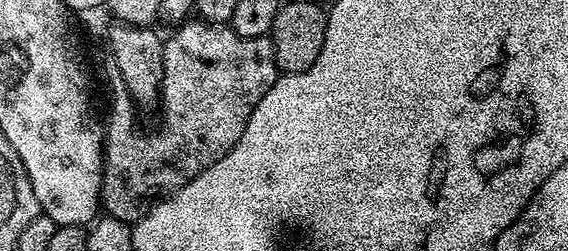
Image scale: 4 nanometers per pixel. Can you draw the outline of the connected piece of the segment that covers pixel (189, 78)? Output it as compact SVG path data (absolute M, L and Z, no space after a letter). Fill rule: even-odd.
M198 17L178 23L171 31L174 32L172 32L170 36L167 34L162 44L162 93L160 96L162 120L158 123L158 131L134 131L134 114L136 114L136 108L130 101L128 89L124 85L122 79L117 77L111 78L110 112L107 113L106 119L104 115L102 197L100 200L100 207L109 218L118 219L127 225L139 223L140 220L149 213L154 204L162 202L167 195L175 195L180 189L184 189L184 185L188 185L193 179L200 177L200 173L204 173L212 165L216 165L216 161L220 161L220 157L224 157L228 154L232 149L232 145L236 145L236 141L240 141L240 136L244 134L244 129L248 125L248 117L252 117L256 105L260 105L264 93L268 93L268 89L272 89L272 85L278 80L280 74L278 63L274 59L274 46L270 38L265 35L261 35L260 37L240 37L228 25L207 23Z

